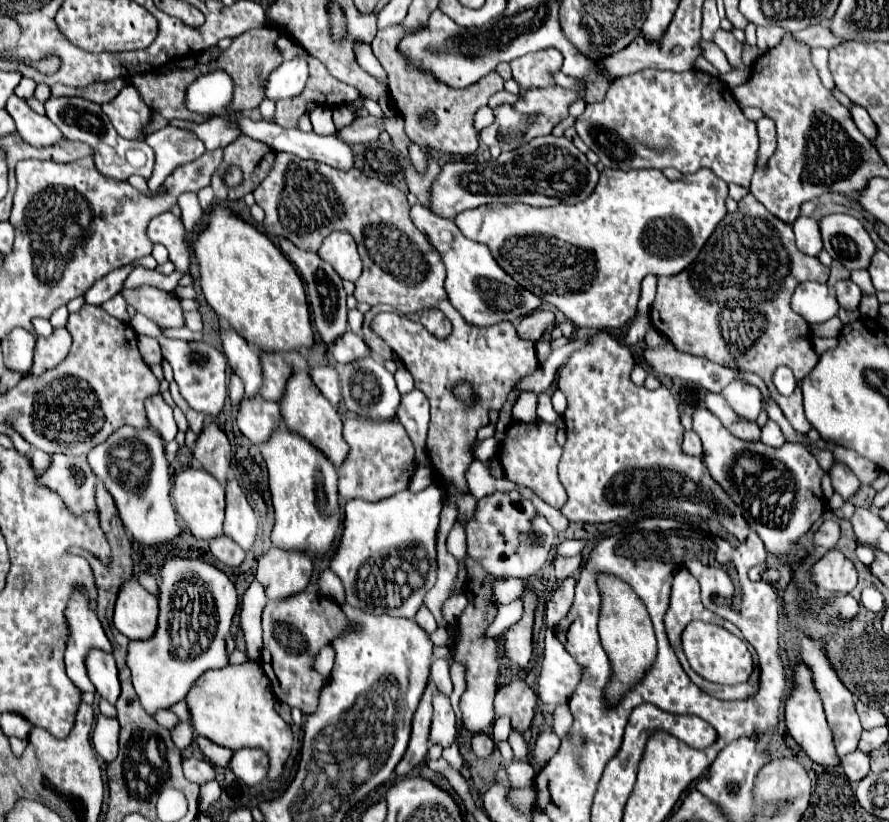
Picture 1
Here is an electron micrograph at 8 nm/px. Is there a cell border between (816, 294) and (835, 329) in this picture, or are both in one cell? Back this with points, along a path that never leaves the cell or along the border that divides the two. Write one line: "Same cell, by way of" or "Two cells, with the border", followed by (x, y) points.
Two cells, with the border (810, 326), (814, 324), (826, 323), (827, 321), (829, 321), (829, 319), (838, 316)

